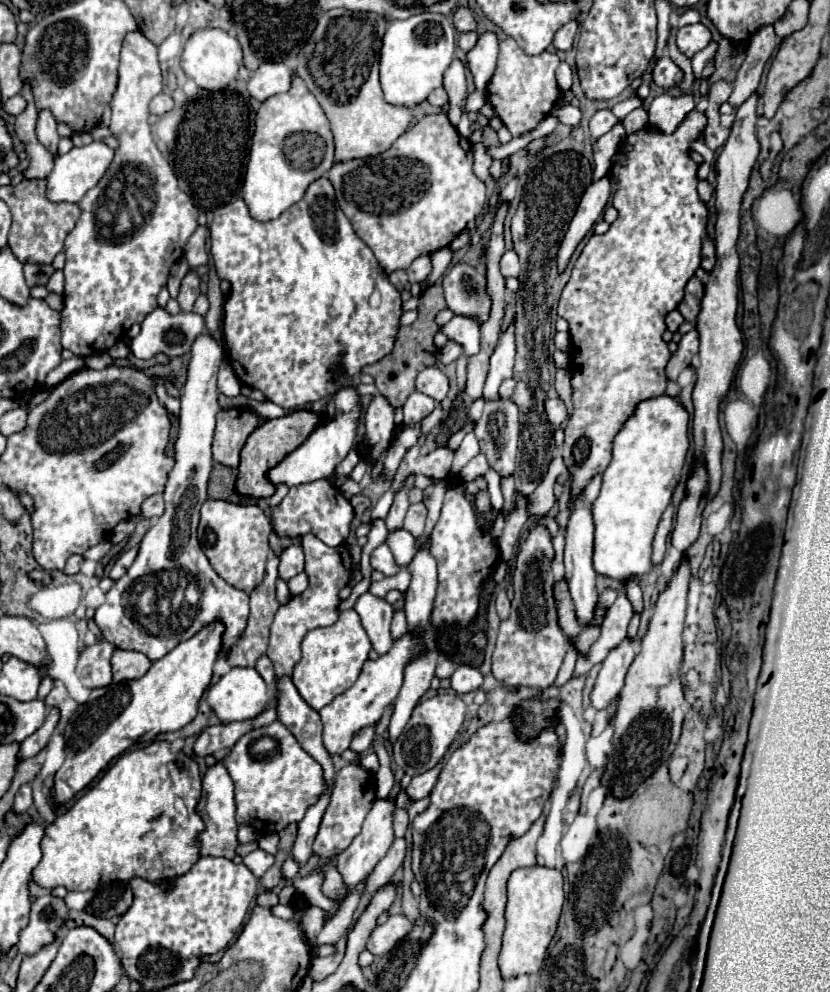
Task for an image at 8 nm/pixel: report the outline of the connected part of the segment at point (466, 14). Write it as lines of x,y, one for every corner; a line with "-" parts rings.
458,6
454,10
454,26
458,32
468,32
468,30
476,30
476,20
470,12
470,8
464,8
464,6

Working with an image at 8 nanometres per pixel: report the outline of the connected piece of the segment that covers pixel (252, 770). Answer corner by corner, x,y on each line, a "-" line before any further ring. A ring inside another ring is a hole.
280,720
244,734
230,756
224,758
224,764
236,786
236,822
254,828
260,836
280,832
288,824
300,822
306,808
324,792
322,766
300,748
298,740

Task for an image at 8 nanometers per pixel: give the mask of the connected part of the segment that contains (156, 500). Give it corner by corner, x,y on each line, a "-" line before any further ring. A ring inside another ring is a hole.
154,494
142,504
142,518
156,518
156,516
162,516
162,514
164,514
162,494

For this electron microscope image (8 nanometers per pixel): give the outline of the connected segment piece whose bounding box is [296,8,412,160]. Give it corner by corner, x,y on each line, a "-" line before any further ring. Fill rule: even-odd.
332,8
320,16
312,32
312,40
308,40
300,50
296,74
318,98
332,124
336,160
376,156
388,150
392,142
410,128
412,110
388,104
378,82
380,44
386,28
388,20
374,12
366,14

